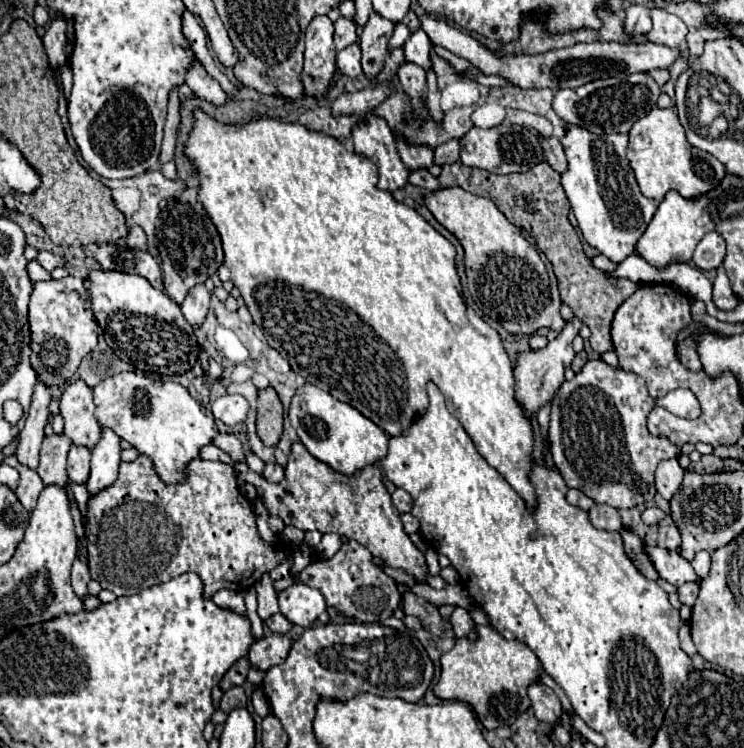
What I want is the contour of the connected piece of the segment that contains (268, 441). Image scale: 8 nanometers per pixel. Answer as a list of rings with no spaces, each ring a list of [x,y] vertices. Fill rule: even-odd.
[[[274,388],[258,392],[258,414],[256,414],[256,432],[266,446],[276,446],[282,436],[282,404]]]

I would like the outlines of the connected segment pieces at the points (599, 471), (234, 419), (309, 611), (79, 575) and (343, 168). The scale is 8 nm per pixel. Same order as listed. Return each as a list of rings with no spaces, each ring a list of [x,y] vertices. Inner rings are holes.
[[[588,360],[582,372],[574,376],[574,380],[564,382],[552,402],[550,450],[556,468],[560,470],[568,488],[578,488],[594,502],[604,502],[618,510],[650,502],[656,494],[654,486],[656,466],[662,460],[678,458],[680,454],[680,448],[676,444],[670,444],[670,440],[650,436],[646,428],[646,416],[650,414],[650,408],[654,408],[654,404],[656,402],[650,398],[646,382],[638,374],[612,368],[602,360]]]
[[[224,394],[212,404],[212,414],[216,420],[220,420],[226,426],[234,426],[246,418],[248,412],[248,402],[244,396],[230,396]]]
[[[292,584],[290,588],[282,590],[278,594],[278,604],[280,612],[292,624],[302,628],[312,626],[312,622],[326,612],[324,596],[306,584]]]
[[[80,558],[74,560],[72,564],[72,586],[74,586],[74,592],[78,598],[84,598],[88,594],[86,590],[86,584],[90,582],[90,572],[88,572],[88,564]]]
[[[194,110],[194,126],[188,134],[188,140],[184,144],[184,156],[194,166],[196,176],[200,178],[200,190],[198,190],[198,202],[206,208],[210,220],[214,222],[224,248],[224,264],[232,272],[232,282],[240,290],[254,324],[264,332],[268,344],[272,348],[280,348],[286,354],[286,360],[290,362],[292,370],[306,378],[306,382],[316,384],[318,388],[330,392],[342,402],[352,404],[356,410],[360,410],[366,418],[370,418],[374,424],[378,424],[382,430],[386,430],[390,436],[398,436],[404,432],[410,422],[422,414],[428,406],[428,394],[426,384],[432,380],[440,392],[446,398],[448,410],[458,418],[458,422],[464,426],[466,434],[472,438],[476,450],[486,458],[486,462],[496,468],[508,484],[528,502],[534,504],[534,488],[528,480],[530,466],[532,466],[532,424],[522,414],[520,406],[514,400],[514,376],[512,376],[512,360],[502,348],[502,340],[494,328],[490,328],[482,318],[474,314],[470,306],[462,300],[462,286],[460,278],[456,274],[456,248],[452,242],[448,242],[440,232],[436,232],[414,208],[408,208],[406,204],[400,204],[394,200],[394,196],[386,190],[380,190],[378,184],[378,170],[374,168],[372,160],[366,160],[366,156],[358,152],[348,152],[336,138],[308,130],[302,124],[288,124],[276,118],[252,118],[244,120],[240,124],[224,124],[206,114],[204,110]]]

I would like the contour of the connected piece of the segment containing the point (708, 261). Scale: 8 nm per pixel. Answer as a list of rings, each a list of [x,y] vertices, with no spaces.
[[[708,232],[696,246],[694,250],[694,264],[702,270],[712,270],[718,268],[722,264],[726,256],[726,242],[722,240],[722,236],[718,232]]]

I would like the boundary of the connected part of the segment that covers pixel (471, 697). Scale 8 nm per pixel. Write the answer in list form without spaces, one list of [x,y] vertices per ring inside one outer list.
[[[476,626],[480,638],[468,642],[458,638],[454,648],[442,654],[440,680],[434,686],[434,694],[442,700],[460,700],[474,708],[478,720],[486,730],[496,730],[500,726],[510,726],[520,714],[530,708],[526,688],[538,682],[542,666],[534,652],[516,640],[506,640],[492,626]]]

